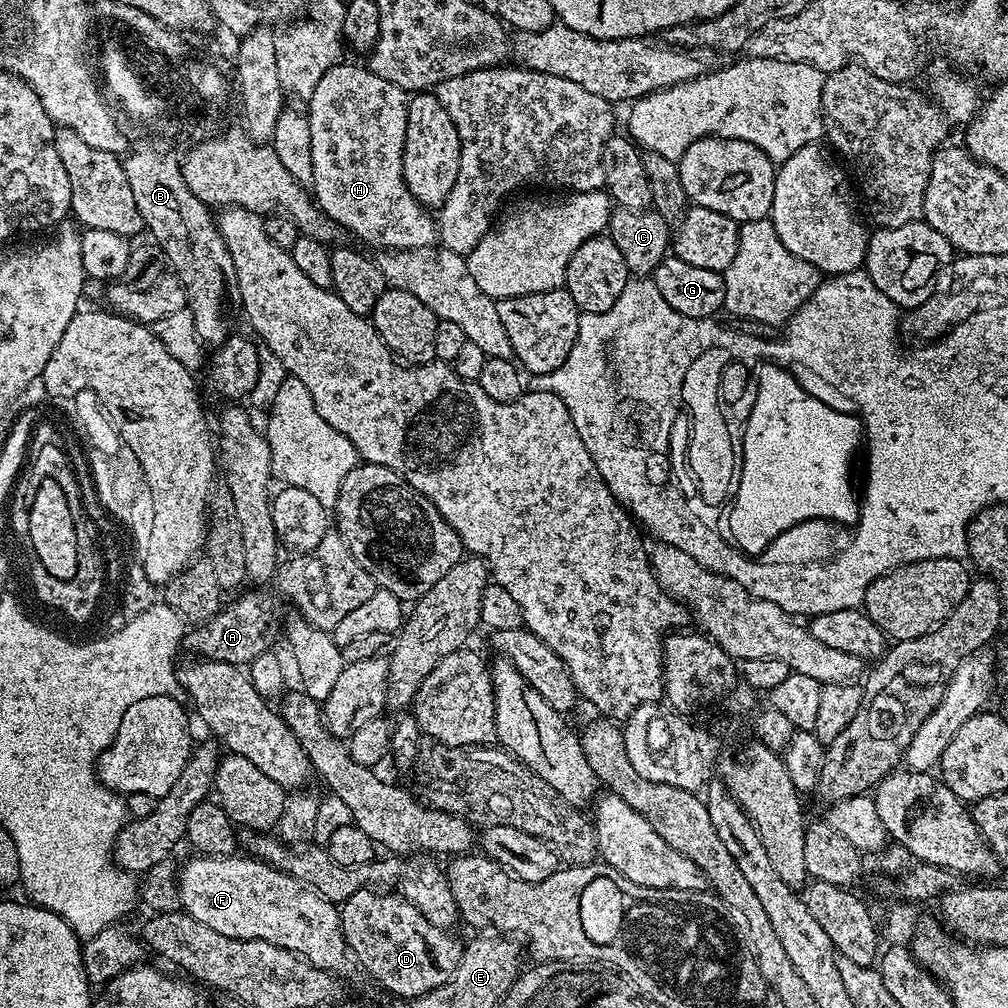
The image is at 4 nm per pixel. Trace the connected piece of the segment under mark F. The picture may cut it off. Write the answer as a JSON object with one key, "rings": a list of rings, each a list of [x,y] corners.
{"rings":[[[197,855],[179,869],[180,908],[226,938],[261,940],[282,946],[333,974],[350,960],[340,925],[340,908],[294,877],[251,855]]]}

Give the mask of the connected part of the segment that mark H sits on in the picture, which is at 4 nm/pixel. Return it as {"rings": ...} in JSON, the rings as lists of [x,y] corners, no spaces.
{"rings":[[[341,62],[336,64],[326,74],[322,74],[322,82],[314,86],[314,94],[306,101],[306,115],[310,122],[310,154],[314,161],[314,182],[311,186],[314,199],[321,212],[328,219],[333,220],[341,229],[349,228],[356,236],[361,236],[370,244],[377,244],[380,250],[399,250],[402,248],[432,248],[438,240],[438,224],[433,213],[424,205],[416,201],[416,196],[410,194],[410,190],[404,181],[402,174],[402,150],[406,142],[406,118],[408,117],[409,93],[404,92],[394,82],[386,82],[386,78],[378,78],[366,66],[360,68],[356,64]]]}

